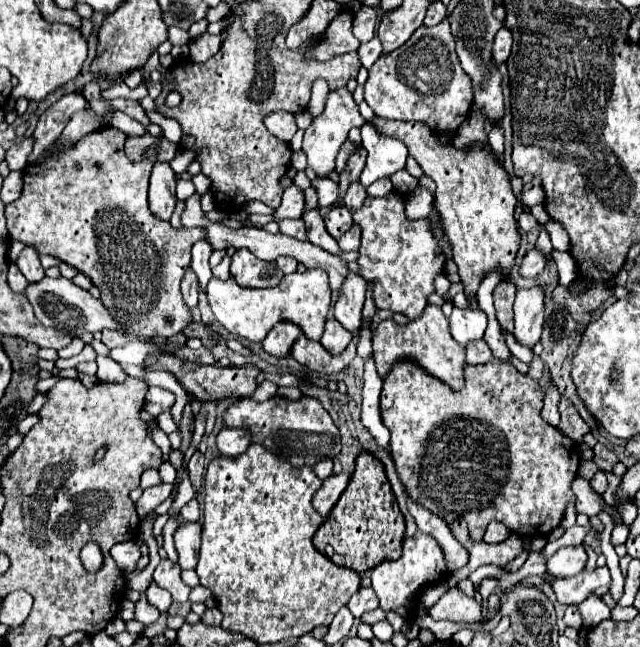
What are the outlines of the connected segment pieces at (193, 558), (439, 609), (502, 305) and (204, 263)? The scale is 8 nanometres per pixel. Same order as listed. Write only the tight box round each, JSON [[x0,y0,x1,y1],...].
[[174,523,200,569],[430,587,482,623],[494,281,516,335],[192,239,212,291]]

